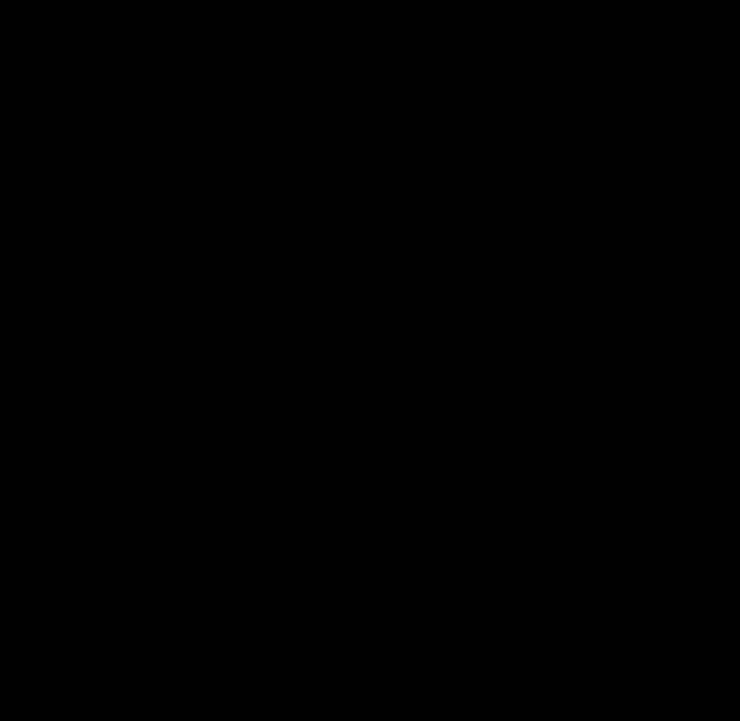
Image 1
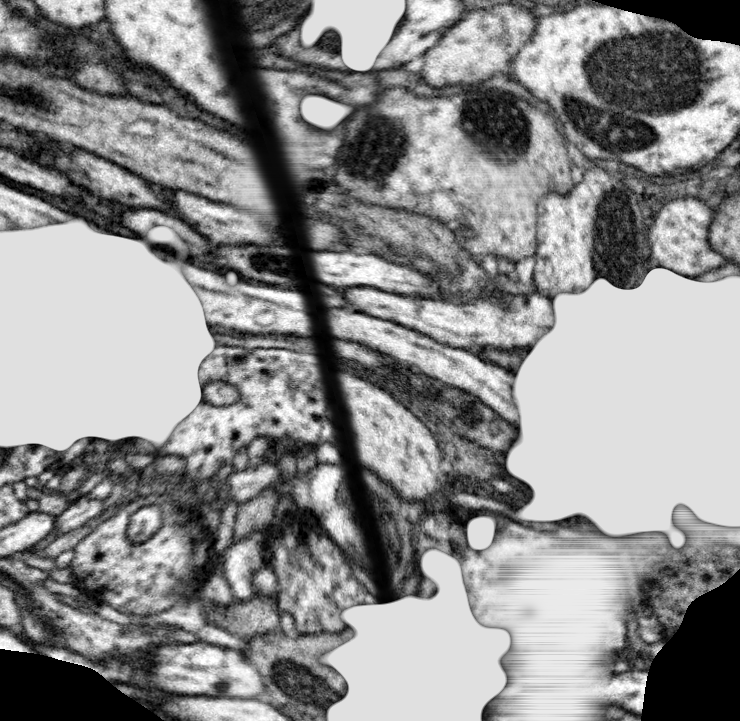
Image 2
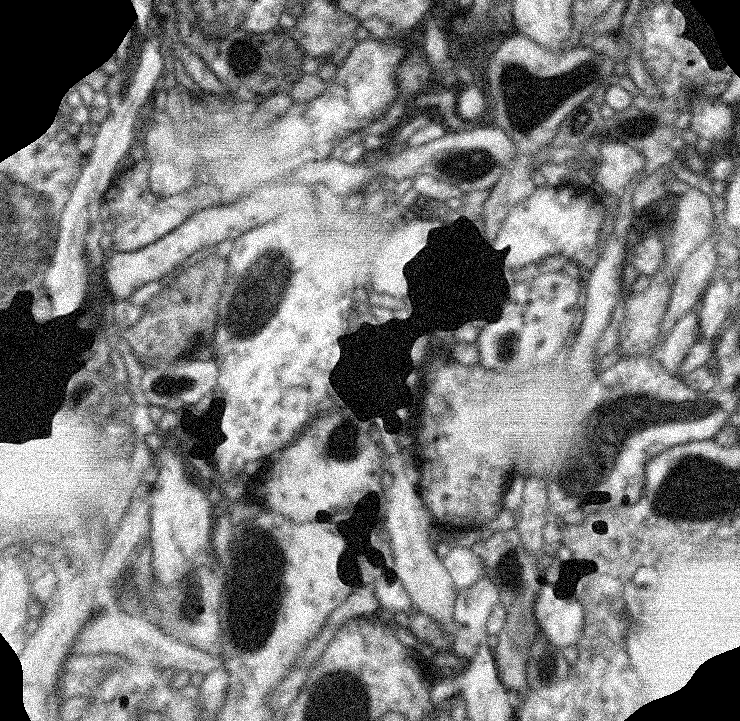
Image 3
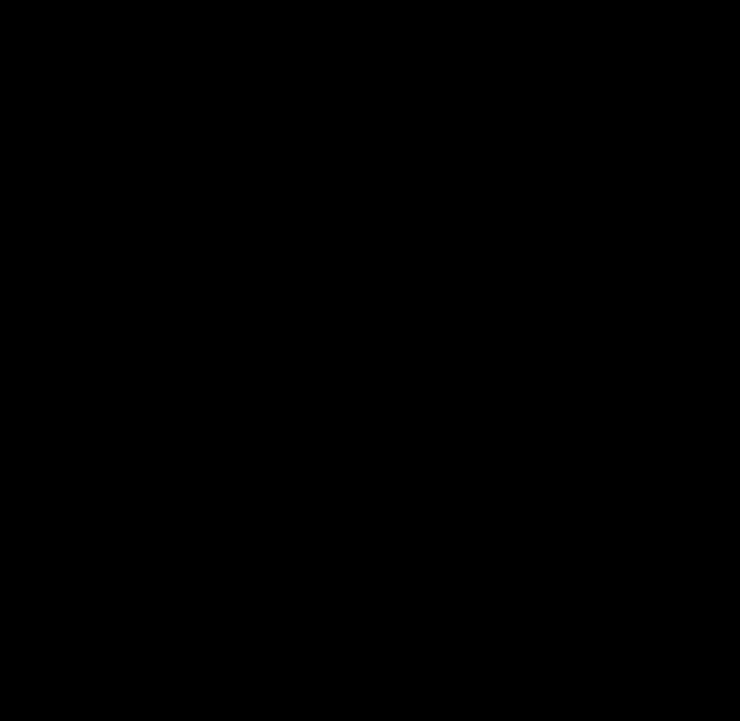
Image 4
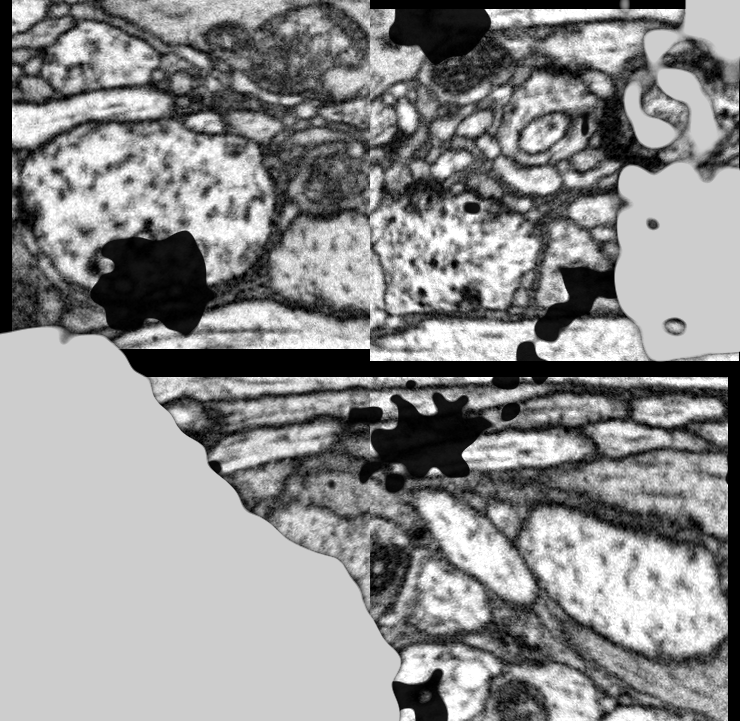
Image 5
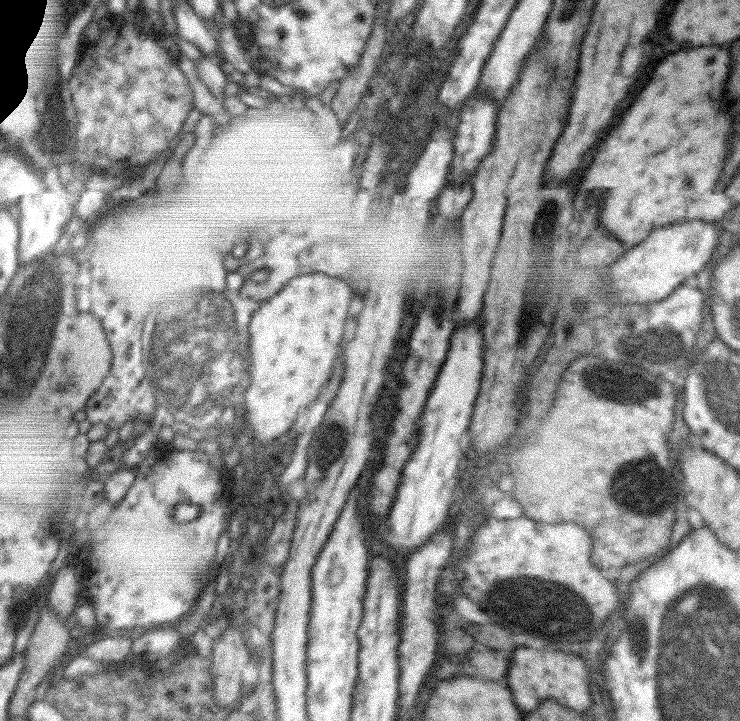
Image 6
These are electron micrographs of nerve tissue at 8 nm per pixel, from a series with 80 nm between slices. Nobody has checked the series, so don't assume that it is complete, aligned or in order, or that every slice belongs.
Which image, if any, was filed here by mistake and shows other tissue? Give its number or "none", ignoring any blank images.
3

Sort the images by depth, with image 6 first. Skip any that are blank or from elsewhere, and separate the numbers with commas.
6, 2, 5

